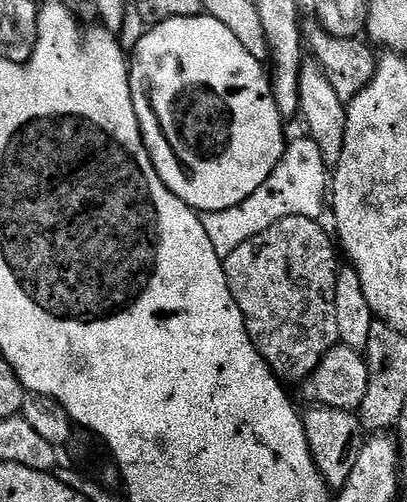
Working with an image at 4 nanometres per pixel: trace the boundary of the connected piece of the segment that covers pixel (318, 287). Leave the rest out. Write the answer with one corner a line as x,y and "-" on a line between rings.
305,217
282,219
274,223
274,227
262,231
262,235
246,239
238,251
223,258
226,283
230,287
230,295
234,295
234,303
238,303
238,311
242,311
246,331
256,350
268,360
268,366
285,383
304,382
320,366
320,360
340,344
338,315
334,307
338,249
330,233
328,238
327,231
320,224
317,219

